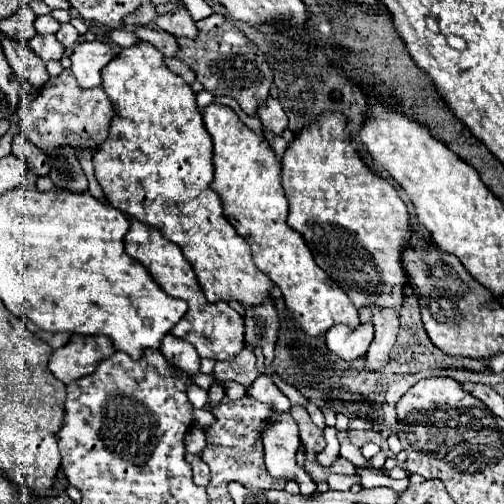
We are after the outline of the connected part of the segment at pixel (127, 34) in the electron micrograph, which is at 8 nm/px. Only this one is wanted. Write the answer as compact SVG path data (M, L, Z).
M118 29L118 31L110 31L108 35L108 41L120 45L120 47L130 47L130 45L138 45L138 37L132 33L132 31L126 31L126 29Z

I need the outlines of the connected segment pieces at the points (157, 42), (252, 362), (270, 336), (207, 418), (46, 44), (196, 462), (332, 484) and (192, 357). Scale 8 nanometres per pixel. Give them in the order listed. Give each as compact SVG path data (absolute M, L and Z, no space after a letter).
M136 27L134 31L142 41L148 41L150 45L154 45L158 51L162 51L166 57L174 57L176 55L176 37L168 35L166 31L160 29L150 29L150 27Z
M244 347L242 349L242 355L238 355L236 359L232 361L220 361L214 365L214 371L212 371L212 377L218 381L218 383L226 383L226 381L234 381L234 383L240 383L242 387L250 387L258 377L260 377L260 371L256 367L256 357L252 353L250 347Z
M266 301L260 307L246 309L244 327L246 327L246 345L260 347L264 357L272 355L274 359L274 343L278 337L278 315L274 303Z
M194 409L192 417L194 417L194 423L200 425L202 429L206 429L214 421L214 415L208 409Z
M36 35L30 41L30 47L44 61L52 61L52 59L58 61L64 55L64 47L62 47L62 43L58 43L56 35Z
M186 453L186 461L192 465L194 483L200 485L200 487L206 487L208 481L210 481L210 469L208 469L208 465L198 455L190 455L190 453Z
M332 475L327 480L328 487L334 489L334 491L346 491L350 489L352 485L360 485L360 477L358 475L352 475L352 477L344 477L344 475Z
M166 335L160 347L160 353L172 363L172 367L184 371L186 375L194 375L200 369L200 357L192 349L190 343L184 343L172 335Z

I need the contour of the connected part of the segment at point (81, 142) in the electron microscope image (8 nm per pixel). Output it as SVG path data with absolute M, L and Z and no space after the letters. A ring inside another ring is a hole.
M64 69L58 77L50 77L42 87L40 95L28 103L28 113L22 117L22 133L40 147L46 155L56 155L60 147L72 145L76 157L82 155L84 149L98 151L108 137L108 127L114 117L114 107L110 97L102 91L102 87L84 89L76 83L76 77L70 69Z

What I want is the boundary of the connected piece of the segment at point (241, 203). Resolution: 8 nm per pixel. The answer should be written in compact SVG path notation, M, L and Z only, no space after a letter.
M210 103L202 111L204 125L214 141L214 181L212 191L218 193L224 217L242 235L254 253L254 263L266 273L284 293L286 305L294 319L308 335L324 335L330 327L344 323L350 327L360 325L358 309L328 275L316 265L308 245L298 231L286 225L288 201L280 185L280 159L274 155L268 141L248 129L238 115L224 105Z

